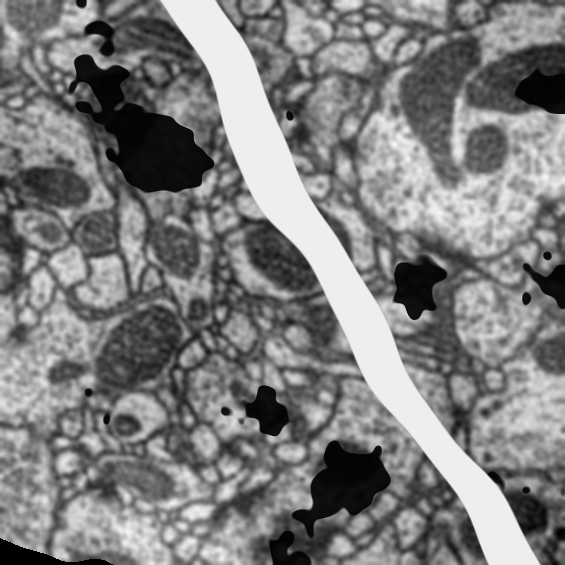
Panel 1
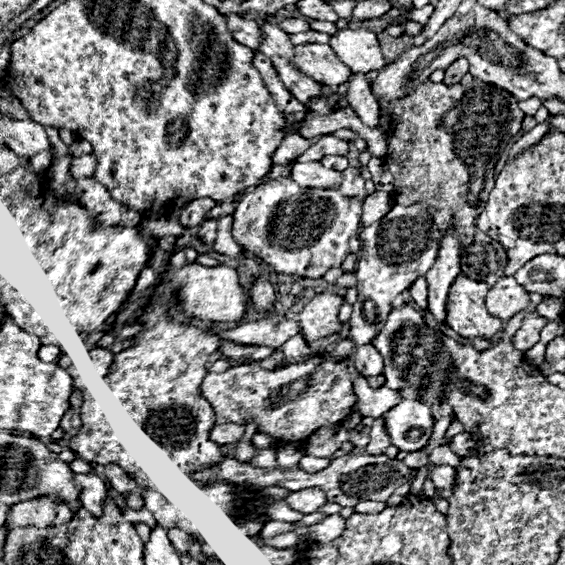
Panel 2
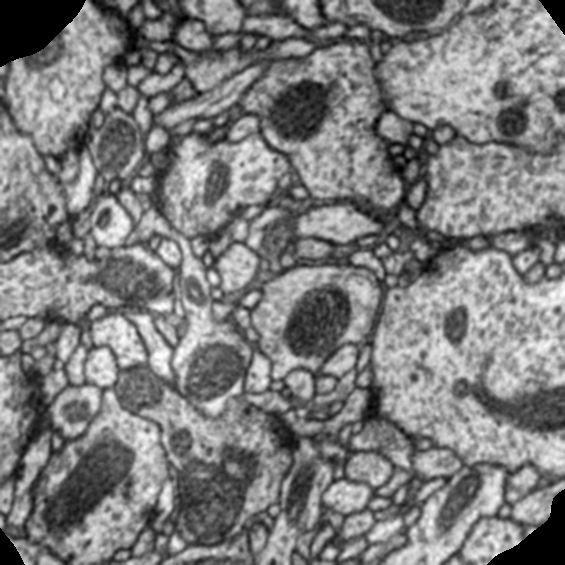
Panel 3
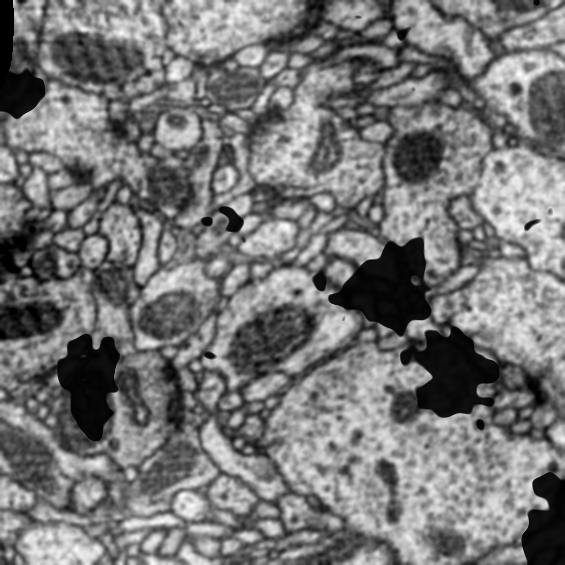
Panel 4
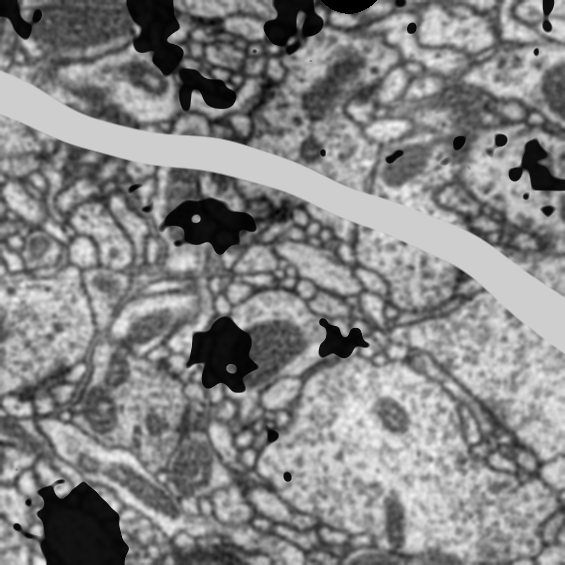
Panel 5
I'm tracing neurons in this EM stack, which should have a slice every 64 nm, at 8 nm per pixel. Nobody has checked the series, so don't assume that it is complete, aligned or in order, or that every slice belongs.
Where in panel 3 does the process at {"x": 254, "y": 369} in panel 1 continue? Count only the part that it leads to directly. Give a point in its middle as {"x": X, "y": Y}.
{"x": 238, "y": 226}

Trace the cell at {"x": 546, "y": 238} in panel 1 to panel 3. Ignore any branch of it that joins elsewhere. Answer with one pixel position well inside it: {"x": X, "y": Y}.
{"x": 525, "y": 260}

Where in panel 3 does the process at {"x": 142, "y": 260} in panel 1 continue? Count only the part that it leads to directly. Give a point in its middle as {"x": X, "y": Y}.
{"x": 158, "y": 348}

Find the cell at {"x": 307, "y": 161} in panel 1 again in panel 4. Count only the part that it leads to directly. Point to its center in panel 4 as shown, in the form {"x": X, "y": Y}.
{"x": 230, "y": 402}

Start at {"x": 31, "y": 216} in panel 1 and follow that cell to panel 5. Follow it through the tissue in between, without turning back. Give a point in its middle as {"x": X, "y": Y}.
{"x": 41, "y": 250}

